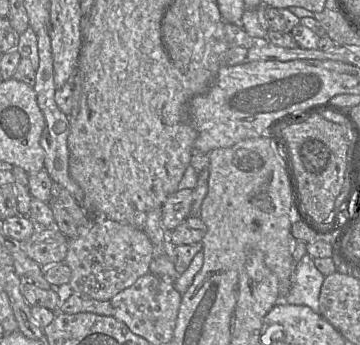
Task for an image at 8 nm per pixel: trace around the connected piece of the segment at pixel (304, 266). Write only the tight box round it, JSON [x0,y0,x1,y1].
[280,253,325,314]

